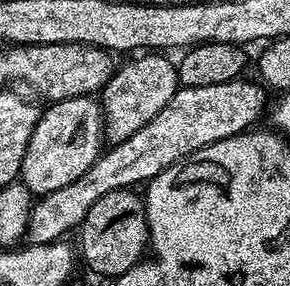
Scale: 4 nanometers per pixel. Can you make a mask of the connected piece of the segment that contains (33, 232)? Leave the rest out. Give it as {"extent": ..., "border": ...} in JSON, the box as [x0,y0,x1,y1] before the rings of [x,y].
{"extent":[26,80,269,245],"border":[[[243,80],[213,83],[213,87],[179,88],[173,99],[169,99],[169,103],[165,103],[165,107],[161,107],[161,111],[157,111],[157,115],[141,127],[141,131],[133,131],[129,139],[114,142],[111,150],[108,148],[100,152],[93,167],[89,167],[81,179],[73,179],[73,183],[61,187],[61,191],[42,194],[32,204],[26,240],[33,245],[52,245],[55,241],[63,241],[70,229],[71,232],[78,230],[83,224],[85,215],[89,215],[89,207],[93,207],[101,195],[150,183],[158,173],[170,165],[179,164],[190,153],[209,147],[209,143],[250,130],[254,126],[251,124],[262,115],[263,108],[264,113],[268,108],[269,93],[258,80]]]}

